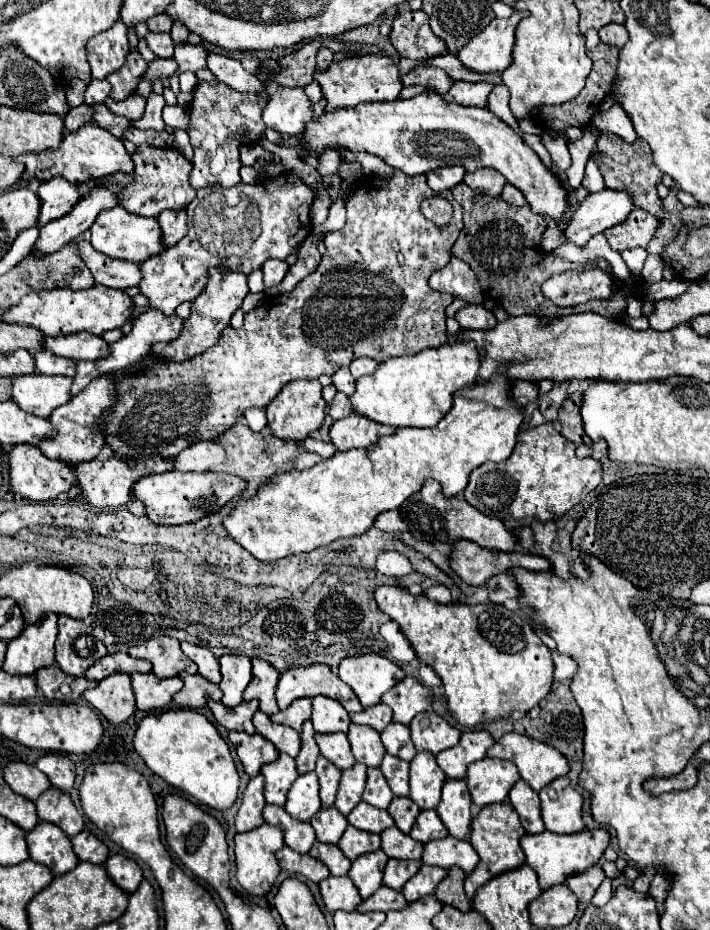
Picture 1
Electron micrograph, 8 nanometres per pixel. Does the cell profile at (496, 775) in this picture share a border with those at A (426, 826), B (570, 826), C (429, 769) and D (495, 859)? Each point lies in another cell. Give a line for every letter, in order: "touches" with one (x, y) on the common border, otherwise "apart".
A: apart
B: apart
C: apart
D: touches (493, 803)

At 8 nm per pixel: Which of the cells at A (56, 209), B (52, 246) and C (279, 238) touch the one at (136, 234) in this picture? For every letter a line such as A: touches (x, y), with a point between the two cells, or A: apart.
A: apart
B: touches (99, 213)
C: touches (152, 256)

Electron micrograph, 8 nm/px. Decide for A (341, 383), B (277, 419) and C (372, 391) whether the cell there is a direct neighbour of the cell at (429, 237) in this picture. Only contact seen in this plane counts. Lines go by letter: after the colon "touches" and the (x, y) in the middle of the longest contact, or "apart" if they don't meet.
A: touches (338, 368)
B: touches (285, 384)
C: touches (413, 353)

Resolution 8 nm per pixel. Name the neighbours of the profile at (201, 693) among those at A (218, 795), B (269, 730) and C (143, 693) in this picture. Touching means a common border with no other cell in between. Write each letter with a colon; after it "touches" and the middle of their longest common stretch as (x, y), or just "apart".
A: touches (189, 708)
B: apart
C: touches (181, 687)

